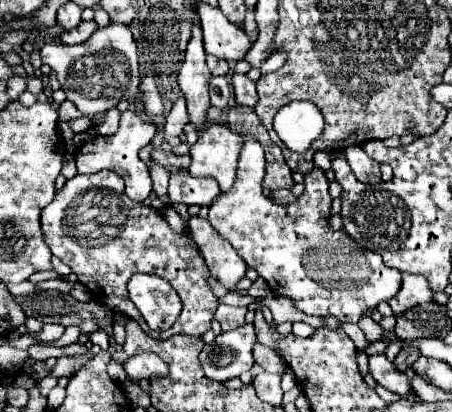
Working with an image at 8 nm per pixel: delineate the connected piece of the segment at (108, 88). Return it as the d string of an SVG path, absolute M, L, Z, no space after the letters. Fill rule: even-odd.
M108 24L98 28L84 44L78 46L66 46L58 42L44 44L40 56L42 62L54 70L60 88L66 92L66 98L74 102L76 108L88 118L114 108L120 100L134 98L140 86L136 42L130 28L124 24Z

